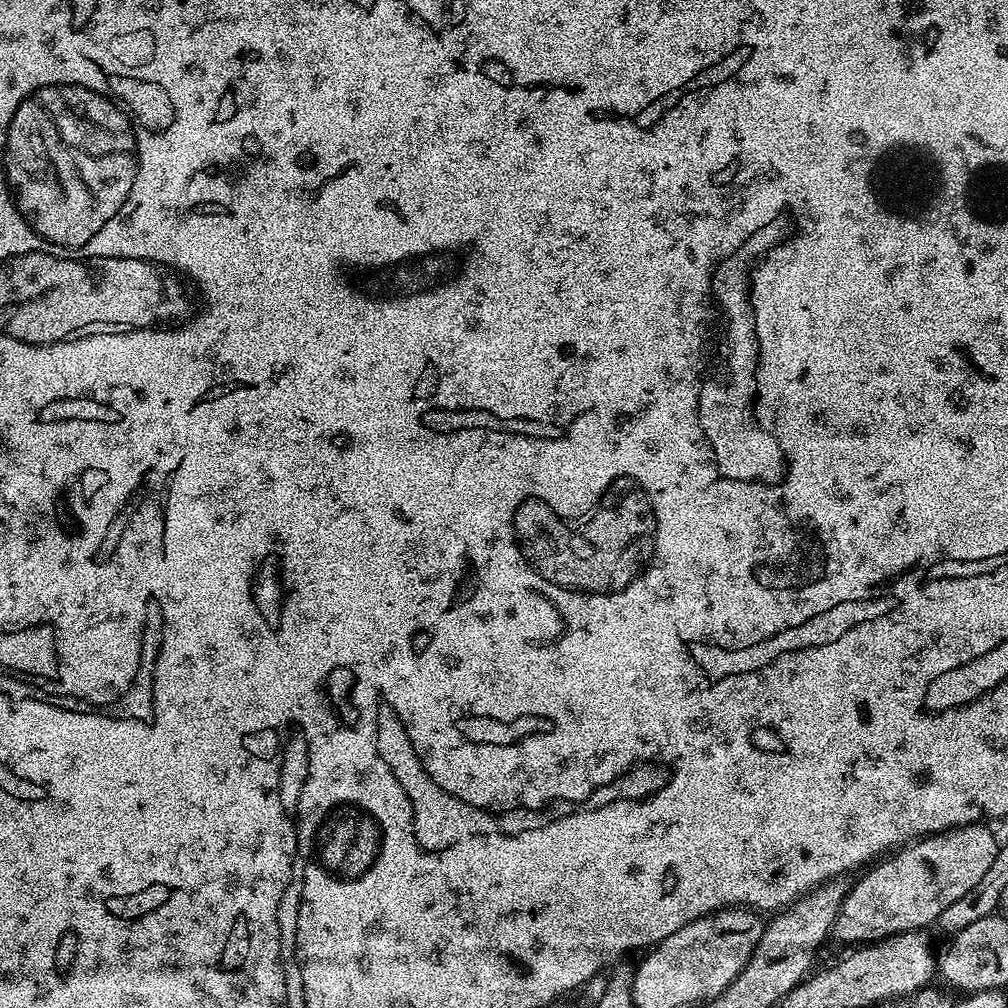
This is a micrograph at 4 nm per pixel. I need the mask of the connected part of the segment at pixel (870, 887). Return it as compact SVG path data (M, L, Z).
M977 822L937 832L935 836L921 838L893 851L884 858L889 860L873 863L865 871L869 872L849 887L831 935L844 944L852 944L848 946L863 946L935 925L938 914L958 902L958 898L966 898L966 894L982 882L986 870L990 870L998 839L986 825Z

